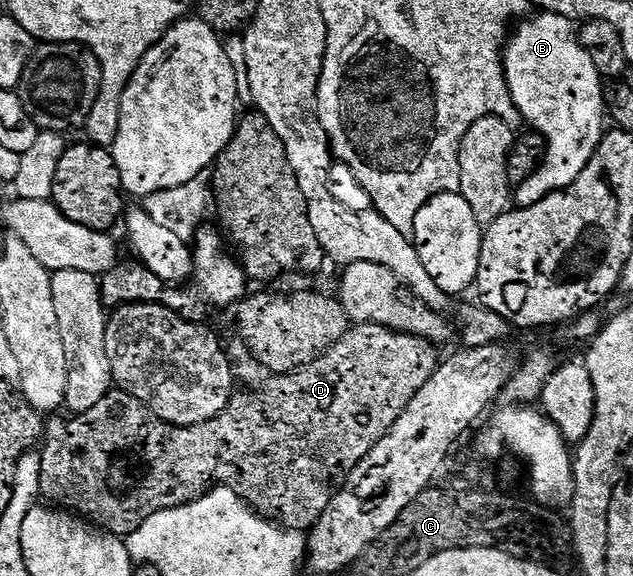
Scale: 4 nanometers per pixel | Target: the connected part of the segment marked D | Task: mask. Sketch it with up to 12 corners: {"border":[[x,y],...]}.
{"border":[[356,323],[192,427],[111,389],[40,496],[126,537],[214,481],[306,532],[441,362]]}

